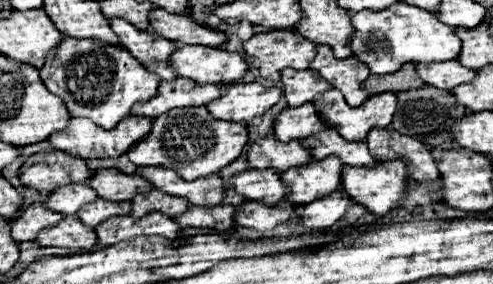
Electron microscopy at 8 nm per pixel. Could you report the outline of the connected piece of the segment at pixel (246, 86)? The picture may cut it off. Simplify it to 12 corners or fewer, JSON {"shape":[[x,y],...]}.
{"shape":[[235,83],[207,105],[215,119],[251,123],[281,97],[279,87]]}

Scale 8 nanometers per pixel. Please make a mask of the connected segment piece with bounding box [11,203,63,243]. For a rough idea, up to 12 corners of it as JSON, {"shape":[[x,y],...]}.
{"shape":[[41,203],[29,205],[13,223],[17,243],[37,239],[63,219]]}

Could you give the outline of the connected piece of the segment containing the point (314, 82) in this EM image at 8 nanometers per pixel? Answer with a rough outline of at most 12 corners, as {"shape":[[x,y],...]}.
{"shape":[[285,69],[281,81],[289,107],[331,89],[311,69]]}

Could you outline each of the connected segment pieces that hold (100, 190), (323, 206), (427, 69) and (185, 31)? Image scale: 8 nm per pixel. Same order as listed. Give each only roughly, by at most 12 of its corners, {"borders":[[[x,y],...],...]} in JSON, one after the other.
{"borders":[[[99,169],[89,185],[101,199],[131,201],[153,185],[141,175]],[[335,191],[301,211],[309,231],[329,229],[351,203],[345,191]],[[457,59],[419,63],[417,73],[425,83],[451,91],[471,83],[477,71]],[[151,9],[151,29],[181,45],[221,47],[223,31]]]}

